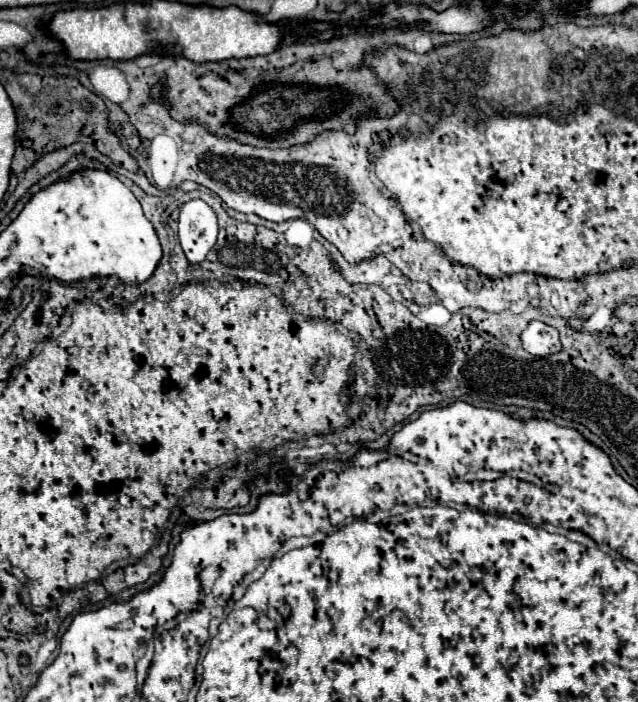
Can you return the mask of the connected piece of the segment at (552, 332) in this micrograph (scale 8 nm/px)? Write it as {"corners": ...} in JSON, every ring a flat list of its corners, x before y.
{"corners":[[532,320,528,328,522,332,522,346,532,356,548,356,560,352,558,330,544,322]]}

